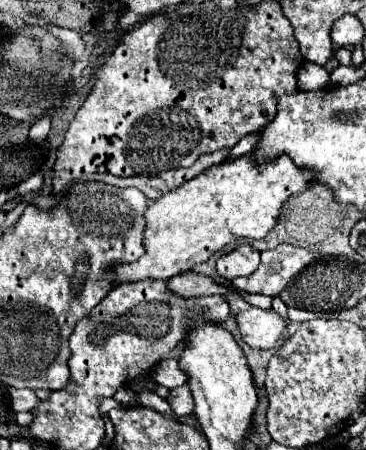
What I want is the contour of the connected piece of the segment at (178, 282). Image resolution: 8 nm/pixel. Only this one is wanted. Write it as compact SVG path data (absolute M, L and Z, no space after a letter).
M184 272L180 276L170 278L168 286L170 286L170 290L174 294L180 294L184 298L190 298L190 296L208 296L208 294L226 294L226 292L238 294L230 286L220 286L212 278L200 276L200 274L194 274L194 272Z

